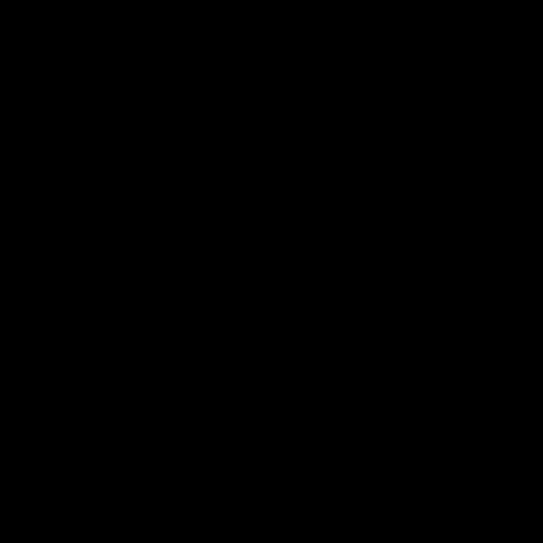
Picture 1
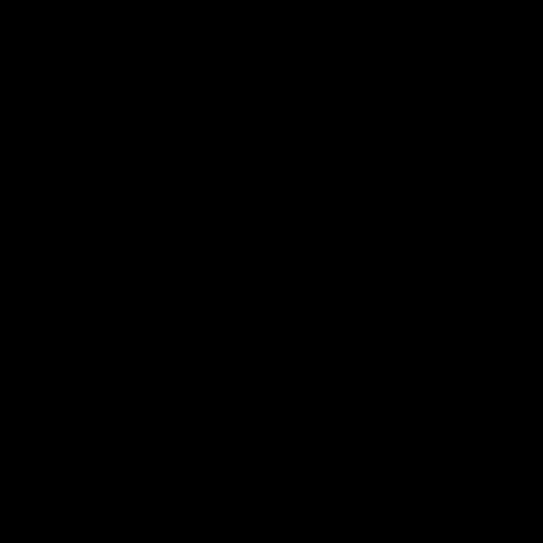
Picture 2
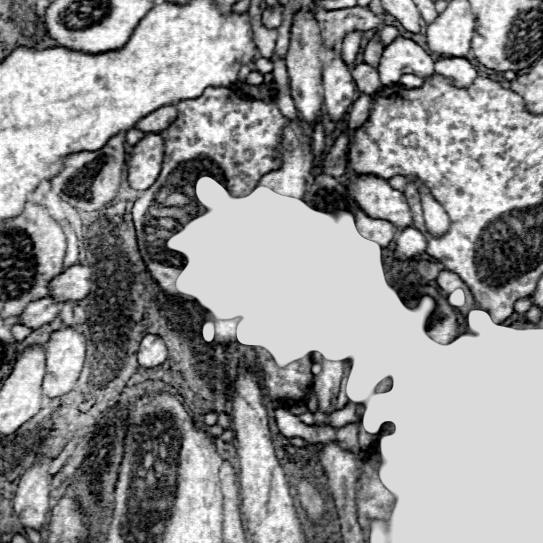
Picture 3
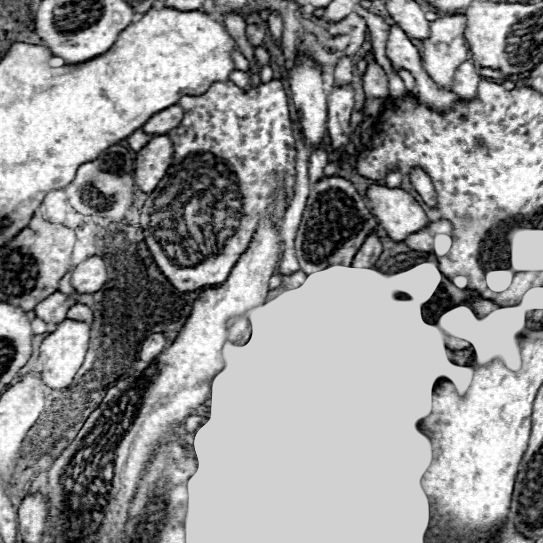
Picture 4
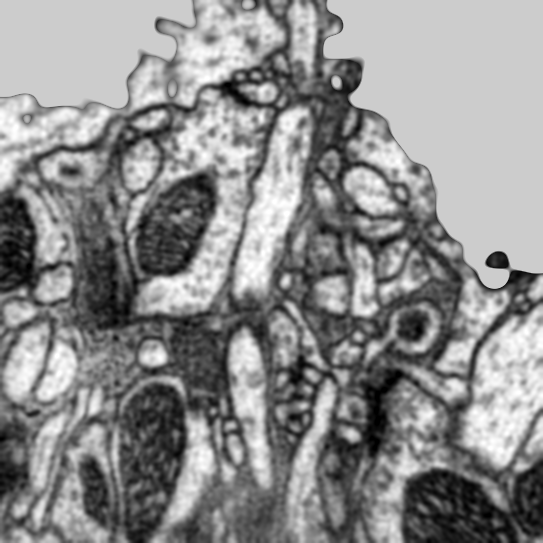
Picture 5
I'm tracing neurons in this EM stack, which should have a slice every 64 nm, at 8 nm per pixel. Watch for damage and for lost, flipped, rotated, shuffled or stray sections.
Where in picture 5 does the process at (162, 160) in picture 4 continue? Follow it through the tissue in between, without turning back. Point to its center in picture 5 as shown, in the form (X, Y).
(141, 162)

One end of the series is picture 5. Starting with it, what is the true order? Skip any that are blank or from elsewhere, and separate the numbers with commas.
5, 3, 4

